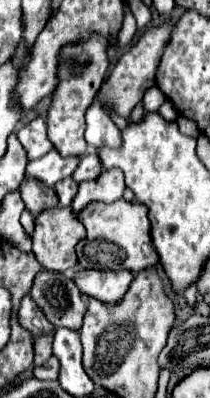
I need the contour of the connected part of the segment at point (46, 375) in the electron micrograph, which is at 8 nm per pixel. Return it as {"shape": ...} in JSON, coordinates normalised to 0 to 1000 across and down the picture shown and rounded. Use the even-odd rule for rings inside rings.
{"shape":[[[243,894],[195,925],[167,925],[157,940],[167,940],[167,950],[186,950],[186,955],[271,955],[281,925],[290,925],[281,905],[262,905],[262,894]]]}

